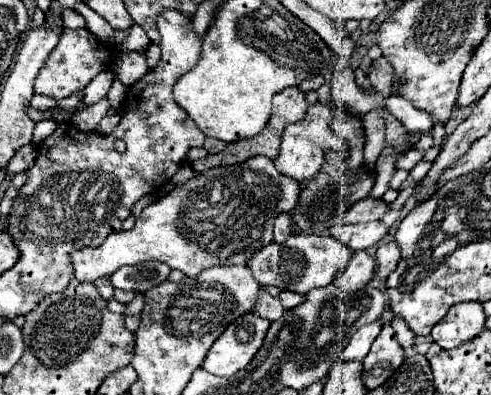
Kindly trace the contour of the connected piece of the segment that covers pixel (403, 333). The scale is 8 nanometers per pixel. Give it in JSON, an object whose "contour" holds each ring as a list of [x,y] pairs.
{"contour":[[[392,316],[390,326],[394,328],[394,332],[396,332],[396,336],[398,336],[398,342],[400,342],[400,346],[404,348],[406,356],[412,356],[412,354],[414,354],[414,350],[412,350],[412,344],[414,344],[414,334],[410,332],[408,324],[404,324],[398,316]]]}

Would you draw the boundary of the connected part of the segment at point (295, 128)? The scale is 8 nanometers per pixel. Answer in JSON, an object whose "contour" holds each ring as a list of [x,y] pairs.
{"contour":[[[314,102],[314,104],[308,106],[304,120],[300,120],[296,124],[288,124],[284,128],[284,134],[282,134],[280,154],[274,160],[276,170],[284,176],[290,176],[290,178],[298,180],[298,182],[306,182],[306,180],[312,180],[320,172],[320,168],[326,160],[324,158],[326,150],[338,150],[338,152],[342,152],[342,156],[348,156],[348,148],[346,148],[348,142],[344,138],[340,138],[338,134],[334,134],[332,126],[330,126],[330,122],[336,114],[338,112],[330,104]]]}

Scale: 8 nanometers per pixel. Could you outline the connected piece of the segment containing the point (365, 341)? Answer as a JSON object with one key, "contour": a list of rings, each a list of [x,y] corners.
{"contour":[[[376,322],[376,324],[370,324],[370,326],[364,326],[364,328],[358,328],[352,338],[348,340],[344,352],[342,352],[342,360],[350,360],[350,362],[360,362],[370,346],[372,346],[372,340],[380,334],[382,330],[382,322]]]}

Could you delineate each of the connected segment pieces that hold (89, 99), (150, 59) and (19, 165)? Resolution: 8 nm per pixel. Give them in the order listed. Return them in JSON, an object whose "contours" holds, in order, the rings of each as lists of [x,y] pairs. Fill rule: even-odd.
{"contours":[[[[110,70],[100,72],[100,74],[88,84],[88,88],[84,88],[84,102],[86,102],[86,104],[94,104],[94,102],[98,102],[100,98],[104,98],[104,96],[108,94],[108,90],[110,90],[112,78],[114,78],[114,76],[112,76]]],[[[149,44],[146,48],[146,63],[150,69],[156,67],[161,58],[161,49],[159,45]]],[[[30,144],[30,146],[20,148],[20,150],[14,154],[14,158],[8,162],[8,174],[14,176],[14,174],[22,172],[24,168],[28,168],[28,166],[34,162],[34,158],[36,158],[36,146]]]]}

